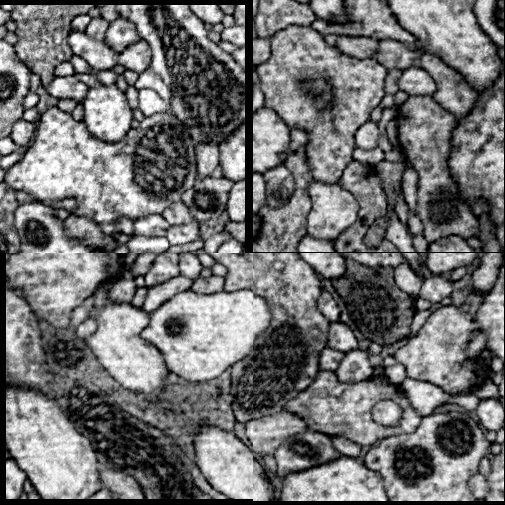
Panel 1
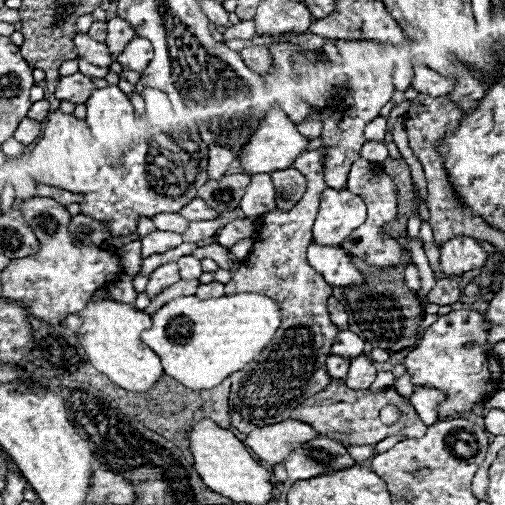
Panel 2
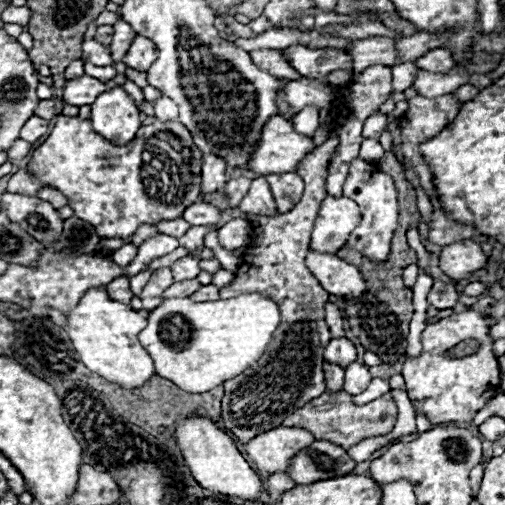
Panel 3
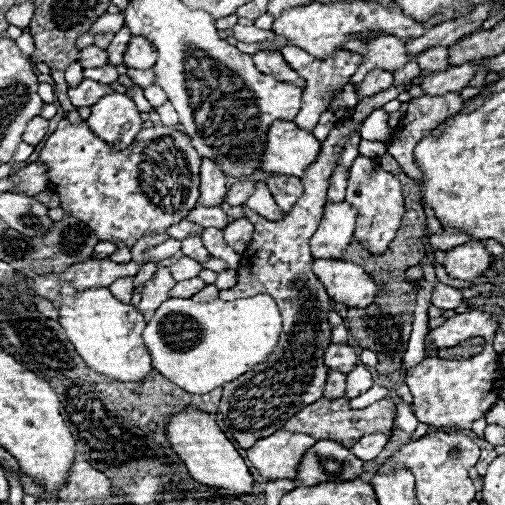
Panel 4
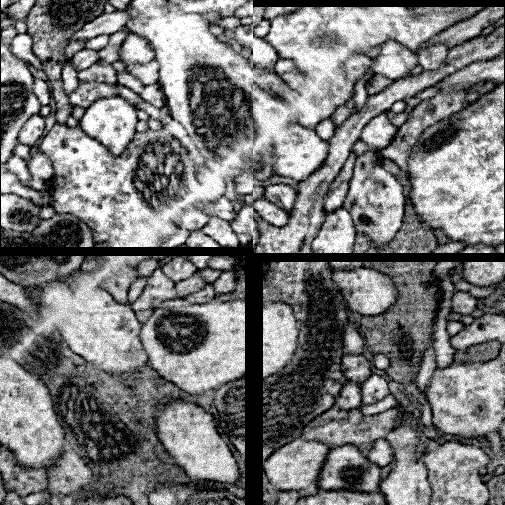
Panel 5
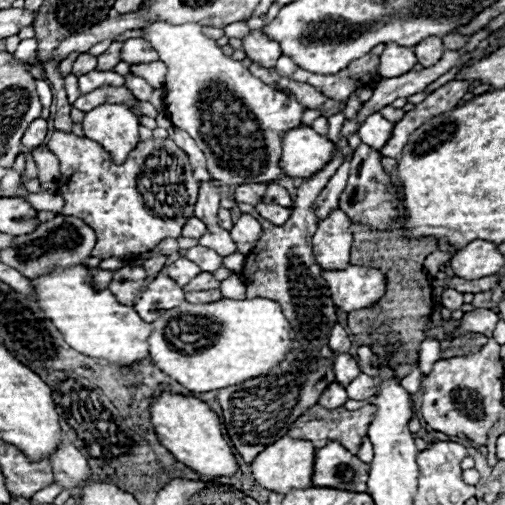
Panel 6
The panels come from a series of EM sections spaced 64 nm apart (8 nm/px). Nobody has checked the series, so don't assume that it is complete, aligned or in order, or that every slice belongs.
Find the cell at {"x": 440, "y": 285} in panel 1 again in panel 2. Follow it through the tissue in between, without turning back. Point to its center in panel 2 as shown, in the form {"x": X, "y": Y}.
{"x": 446, "y": 292}

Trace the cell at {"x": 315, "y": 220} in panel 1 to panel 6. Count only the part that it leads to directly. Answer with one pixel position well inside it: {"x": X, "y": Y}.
{"x": 332, "y": 242}

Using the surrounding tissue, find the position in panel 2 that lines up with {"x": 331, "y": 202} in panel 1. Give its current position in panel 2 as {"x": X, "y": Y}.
{"x": 337, "y": 201}

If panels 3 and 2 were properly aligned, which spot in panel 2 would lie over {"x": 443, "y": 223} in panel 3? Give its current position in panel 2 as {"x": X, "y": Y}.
{"x": 448, "y": 221}

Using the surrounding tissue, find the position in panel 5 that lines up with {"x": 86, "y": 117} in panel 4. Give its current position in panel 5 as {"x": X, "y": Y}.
{"x": 83, "y": 115}

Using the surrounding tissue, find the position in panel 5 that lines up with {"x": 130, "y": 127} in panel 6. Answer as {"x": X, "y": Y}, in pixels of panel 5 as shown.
{"x": 127, "y": 125}

